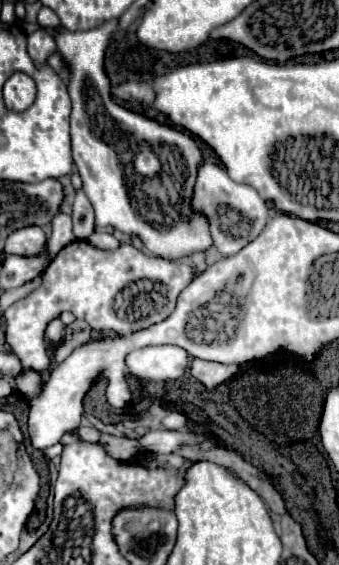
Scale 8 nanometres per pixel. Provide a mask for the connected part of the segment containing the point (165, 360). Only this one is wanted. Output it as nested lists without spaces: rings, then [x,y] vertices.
[[[175,345],[143,347],[125,357],[131,377],[145,381],[171,381],[179,379],[187,367],[187,351]]]

